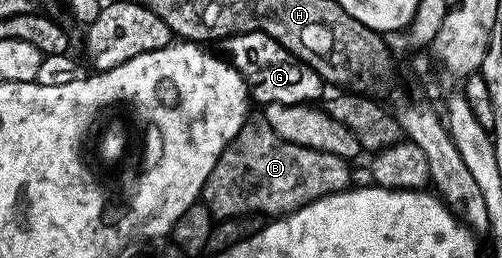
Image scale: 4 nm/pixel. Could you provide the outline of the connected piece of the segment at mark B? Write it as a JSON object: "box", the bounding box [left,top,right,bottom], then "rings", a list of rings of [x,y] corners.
{"box":[200,123,350,219],"rings":[[[245,123],[238,130],[207,175],[200,200],[213,218],[259,213],[276,219],[315,199],[350,188],[350,162],[346,158],[285,141],[264,123],[251,124]]]}

